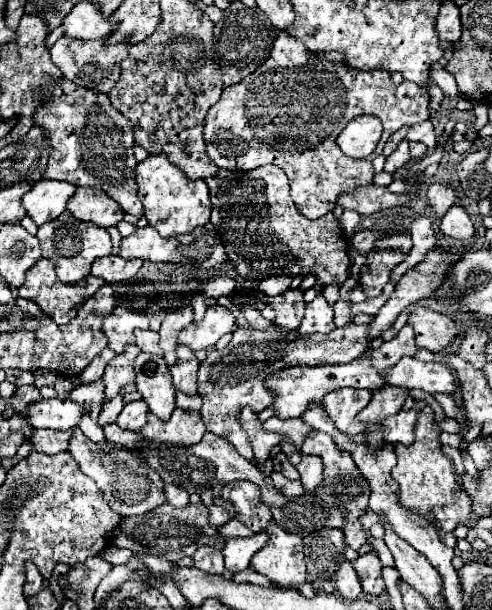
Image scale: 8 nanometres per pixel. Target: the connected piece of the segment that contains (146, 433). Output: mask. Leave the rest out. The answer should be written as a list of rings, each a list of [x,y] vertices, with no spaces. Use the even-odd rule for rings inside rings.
[[[175,409],[169,421],[161,421],[149,413],[147,425],[139,431],[145,445],[173,443],[173,445],[195,445],[201,441],[205,425],[197,413]]]

